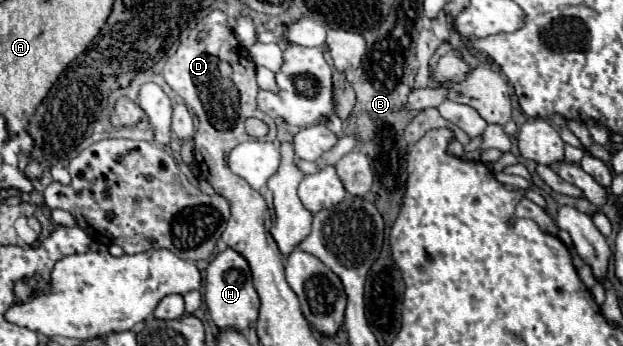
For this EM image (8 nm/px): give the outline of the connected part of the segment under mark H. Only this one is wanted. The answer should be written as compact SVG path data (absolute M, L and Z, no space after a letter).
M232 248L220 252L206 270L206 304L216 328L234 328L244 330L252 320L258 318L258 294L252 284L252 274L248 262Z

